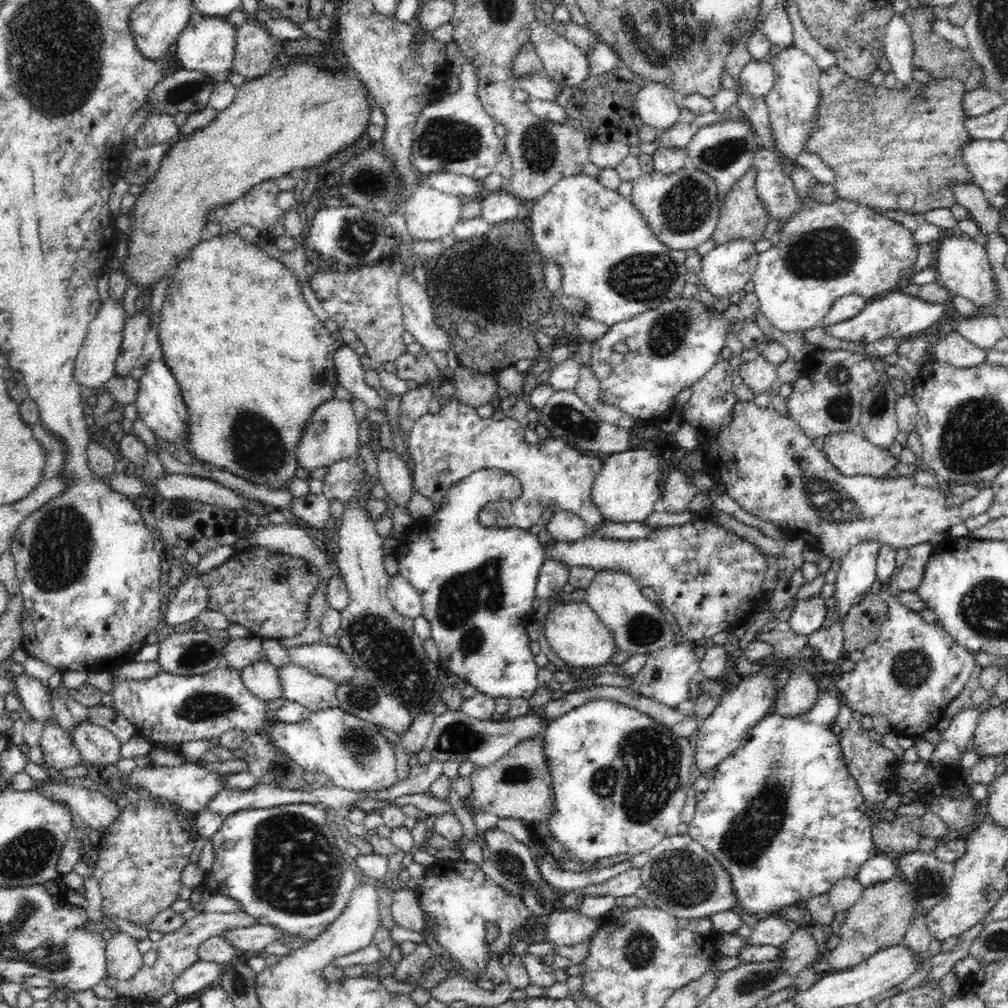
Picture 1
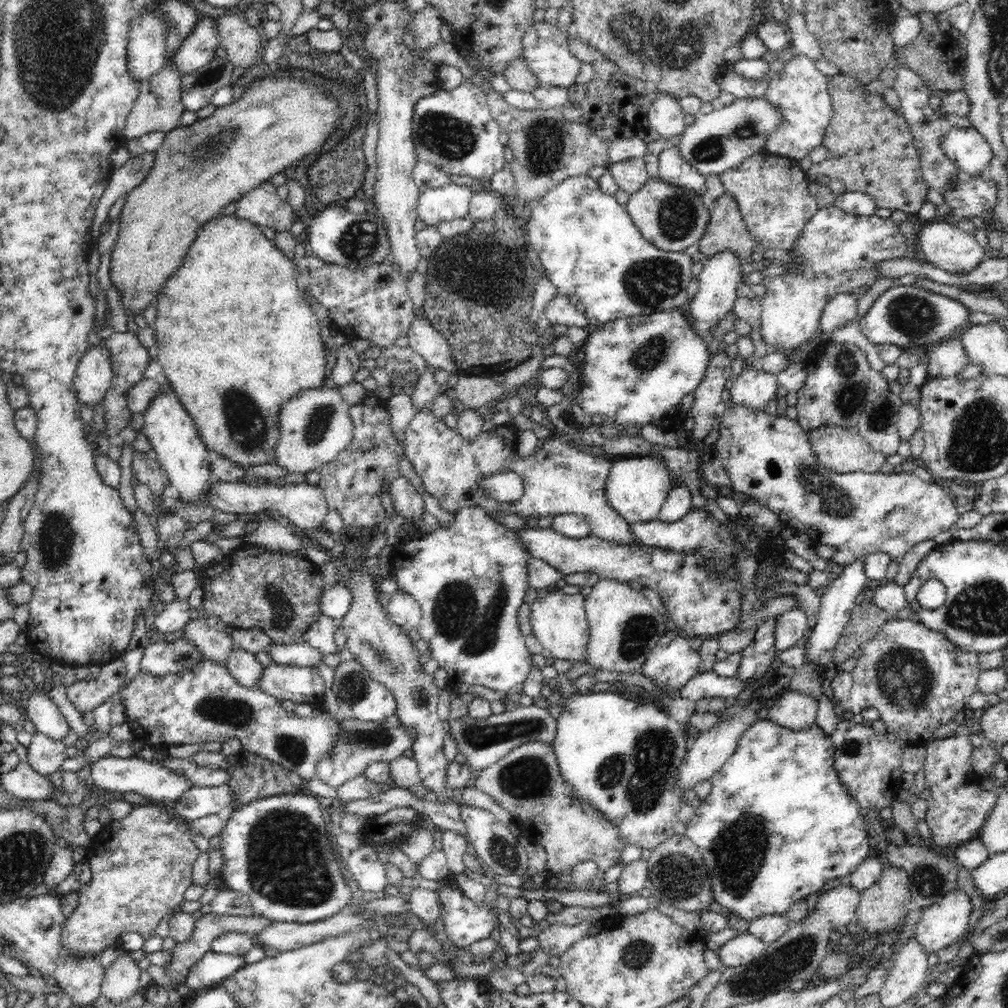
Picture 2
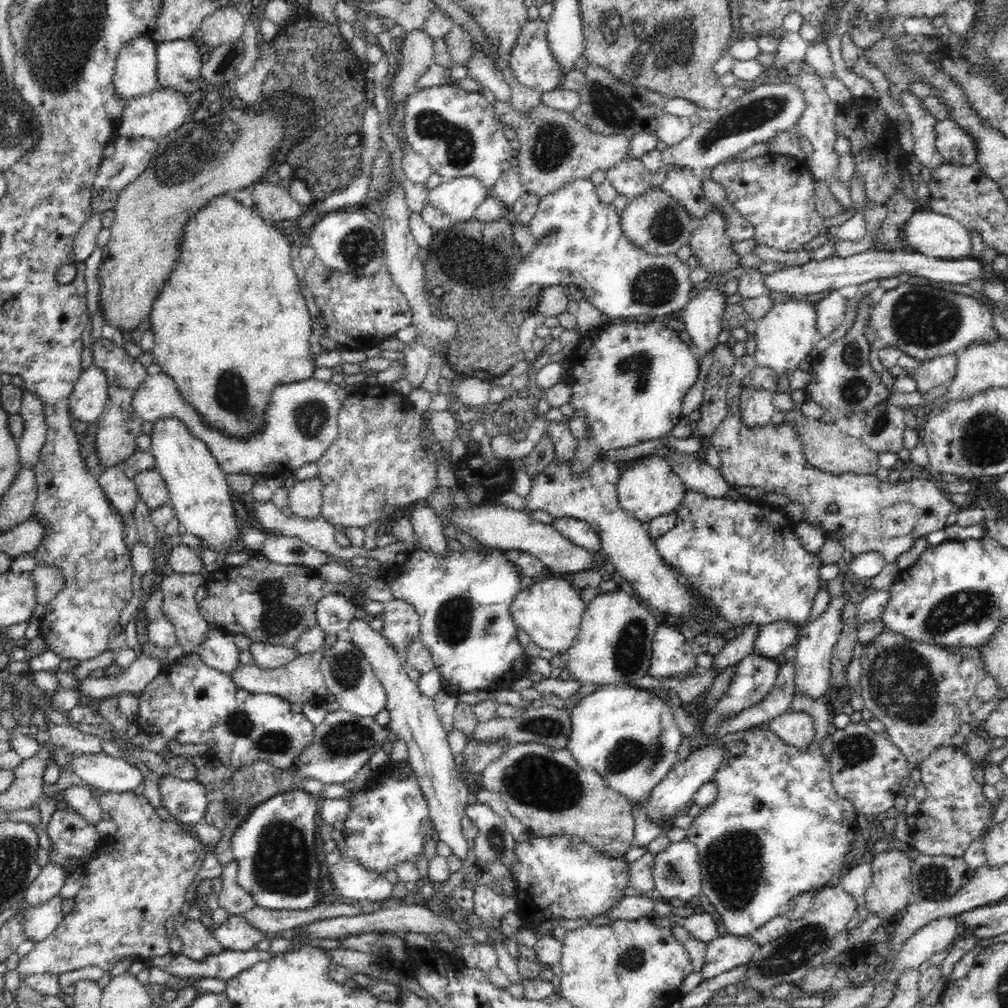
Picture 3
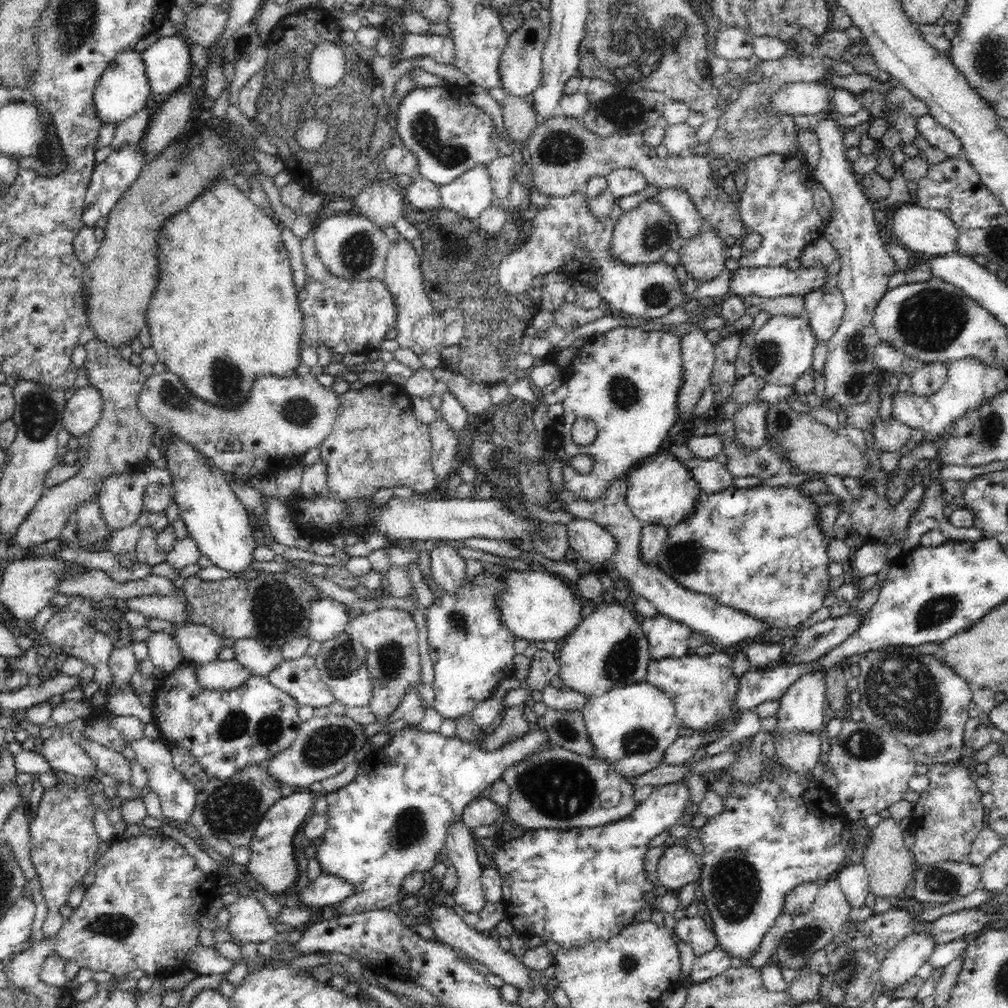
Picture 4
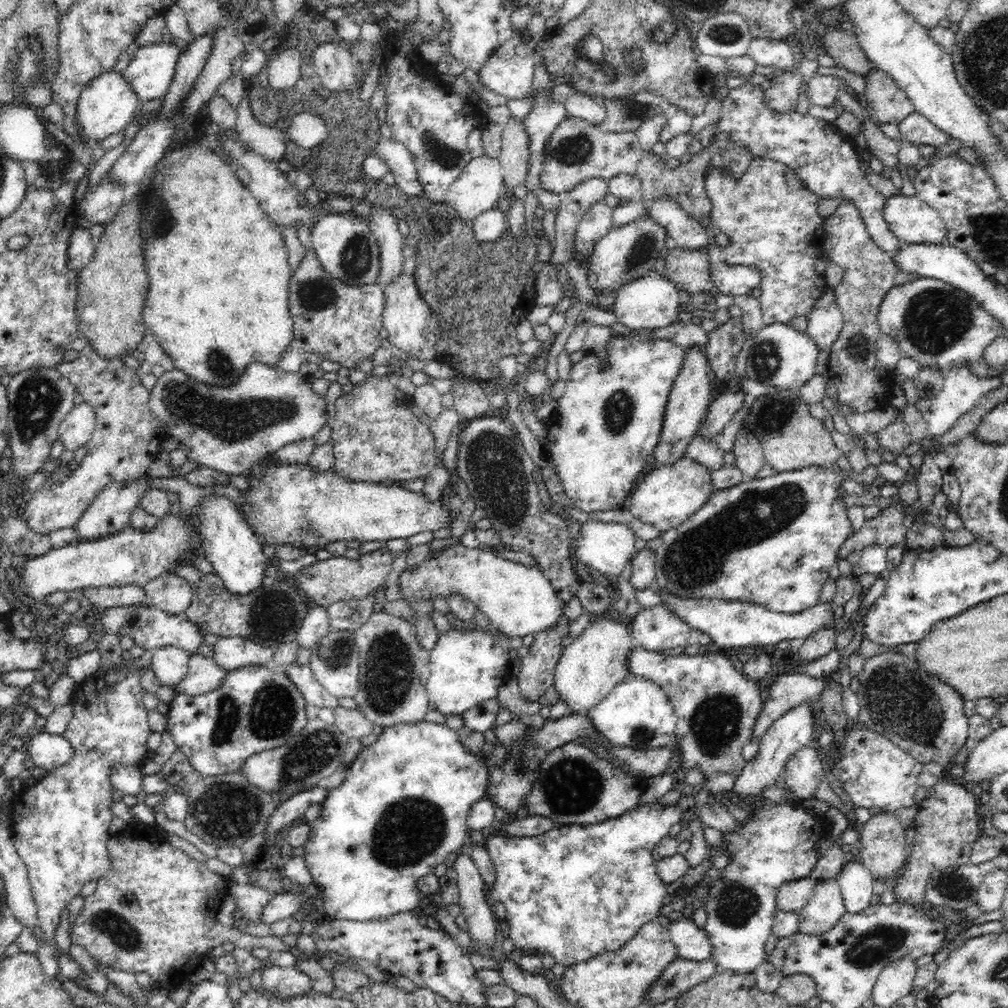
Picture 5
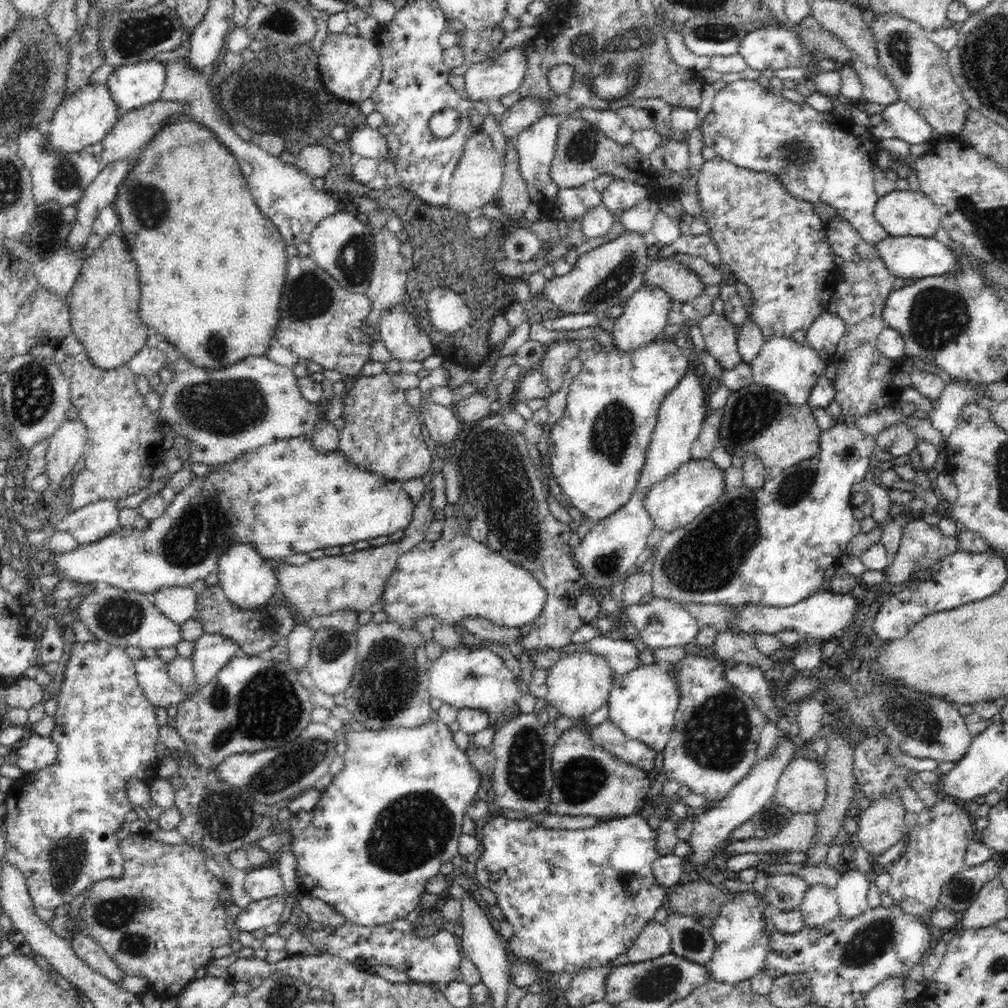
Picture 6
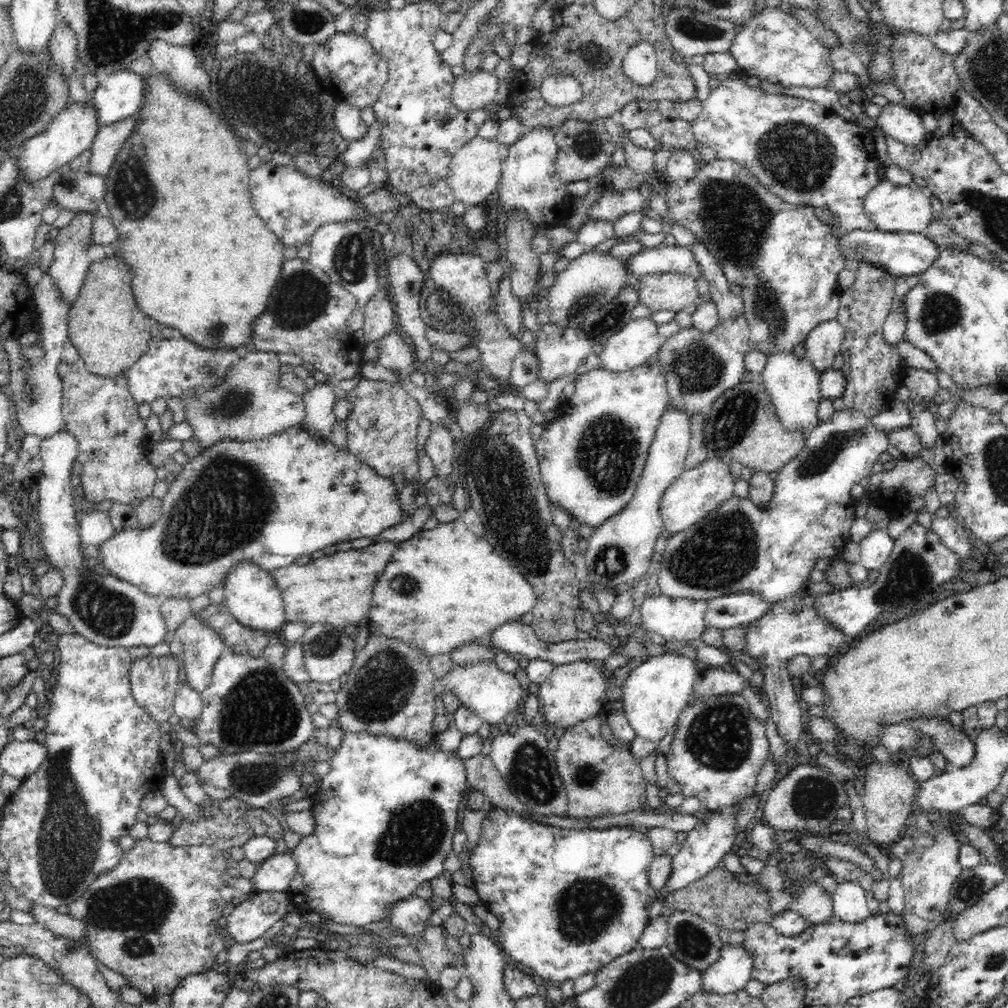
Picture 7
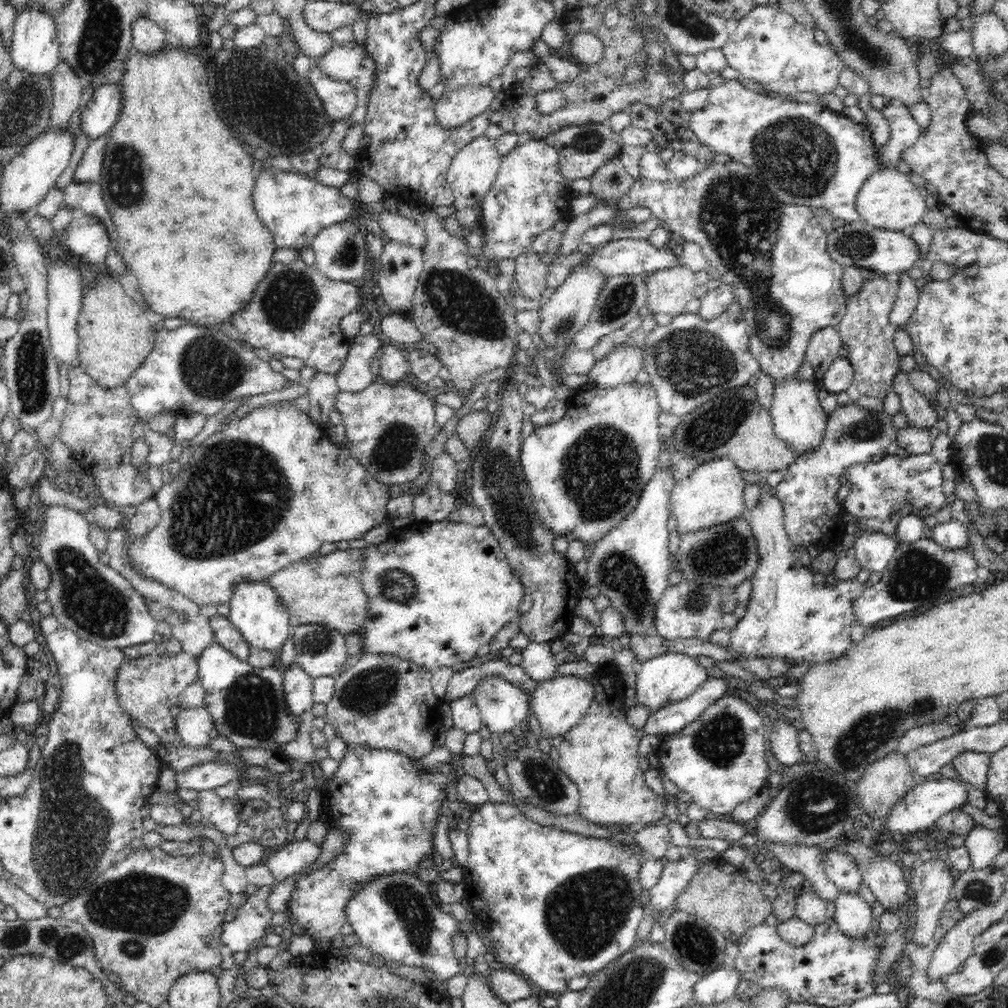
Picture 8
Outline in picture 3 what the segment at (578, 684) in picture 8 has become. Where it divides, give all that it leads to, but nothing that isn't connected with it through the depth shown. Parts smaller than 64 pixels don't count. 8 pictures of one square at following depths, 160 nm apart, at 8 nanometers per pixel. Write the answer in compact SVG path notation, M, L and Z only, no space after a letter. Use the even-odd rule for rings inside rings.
M618 588L597 594L587 605L578 634L565 654L570 677L582 685L595 684L599 687L634 682L648 676L657 626L656 618L635 595Z

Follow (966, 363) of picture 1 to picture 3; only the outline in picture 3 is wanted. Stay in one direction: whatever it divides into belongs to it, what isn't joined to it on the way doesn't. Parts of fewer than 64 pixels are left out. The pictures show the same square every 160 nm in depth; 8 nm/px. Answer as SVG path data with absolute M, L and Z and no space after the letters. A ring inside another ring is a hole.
M954 354L920 362L913 376L916 380L917 391L923 395L931 388L948 385L956 376L957 364L958 359Z

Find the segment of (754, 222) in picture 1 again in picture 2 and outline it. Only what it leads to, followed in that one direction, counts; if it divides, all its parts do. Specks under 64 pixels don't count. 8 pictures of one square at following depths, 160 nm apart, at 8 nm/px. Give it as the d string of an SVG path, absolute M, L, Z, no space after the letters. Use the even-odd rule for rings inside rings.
M729 195L719 196L709 205L710 220L697 242L705 256L731 250L742 263L751 256L756 242L743 221L738 203Z

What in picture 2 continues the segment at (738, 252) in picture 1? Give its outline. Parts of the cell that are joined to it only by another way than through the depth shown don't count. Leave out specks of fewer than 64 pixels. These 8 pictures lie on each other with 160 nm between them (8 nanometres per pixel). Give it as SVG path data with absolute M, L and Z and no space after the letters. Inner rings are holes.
M731 250L718 252L714 256L708 256L703 264L702 272L699 274L699 290L696 296L689 300L688 314L694 321L705 323L714 328L723 322L733 311L737 300L739 282L742 281L740 266L742 265L738 255Z

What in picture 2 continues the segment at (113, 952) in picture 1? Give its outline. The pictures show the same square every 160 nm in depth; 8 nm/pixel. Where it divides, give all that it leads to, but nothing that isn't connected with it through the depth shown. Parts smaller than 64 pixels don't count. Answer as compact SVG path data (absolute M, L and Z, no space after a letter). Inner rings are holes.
M121 948L121 954L105 969L101 995L114 1004L126 1002L130 996L138 992L140 972L138 962L134 961L129 951Z

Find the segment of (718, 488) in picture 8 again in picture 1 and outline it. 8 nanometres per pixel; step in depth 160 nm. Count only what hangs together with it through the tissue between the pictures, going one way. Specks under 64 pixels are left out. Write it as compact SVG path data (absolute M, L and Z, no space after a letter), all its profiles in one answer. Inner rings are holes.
M628 450L608 455L602 462L592 486L592 501L596 503L598 512L607 521L615 523L643 522L659 507L662 496L662 470L658 458L652 451Z

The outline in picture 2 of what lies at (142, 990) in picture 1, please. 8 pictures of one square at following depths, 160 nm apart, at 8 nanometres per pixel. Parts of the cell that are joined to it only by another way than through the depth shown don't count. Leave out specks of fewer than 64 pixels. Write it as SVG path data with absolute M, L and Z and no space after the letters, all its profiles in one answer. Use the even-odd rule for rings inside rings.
M204 914L200 920L196 920L194 932L188 941L176 943L174 950L168 951L172 960L166 964L164 973L174 979L176 984L184 981L190 967L210 951L212 942L221 934L230 931L258 934L272 924L268 918L258 914L246 917Z

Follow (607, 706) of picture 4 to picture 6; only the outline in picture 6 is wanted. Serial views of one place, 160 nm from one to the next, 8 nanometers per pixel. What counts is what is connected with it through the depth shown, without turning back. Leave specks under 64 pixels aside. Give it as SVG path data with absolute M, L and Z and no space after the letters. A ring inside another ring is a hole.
M655 662L642 665L614 679L609 694L609 717L622 734L643 742L655 751L662 752L673 733L675 713L680 702L680 681L672 663Z

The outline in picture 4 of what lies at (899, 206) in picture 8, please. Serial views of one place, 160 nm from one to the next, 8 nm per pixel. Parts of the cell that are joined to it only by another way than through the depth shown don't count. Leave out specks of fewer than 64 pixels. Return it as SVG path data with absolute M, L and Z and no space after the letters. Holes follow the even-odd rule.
M916 203L899 204L891 212L890 229L894 240L910 250L913 255L938 256L958 250L958 229L952 219L939 210L927 209Z

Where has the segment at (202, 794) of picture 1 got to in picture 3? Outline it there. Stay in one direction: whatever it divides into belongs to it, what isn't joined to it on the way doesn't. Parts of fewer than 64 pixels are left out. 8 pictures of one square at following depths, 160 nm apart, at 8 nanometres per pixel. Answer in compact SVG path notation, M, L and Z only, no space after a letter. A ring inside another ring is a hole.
M102 752L100 754L76 754L68 762L74 774L85 786L103 790L104 793L126 793L144 784L144 776L134 763Z

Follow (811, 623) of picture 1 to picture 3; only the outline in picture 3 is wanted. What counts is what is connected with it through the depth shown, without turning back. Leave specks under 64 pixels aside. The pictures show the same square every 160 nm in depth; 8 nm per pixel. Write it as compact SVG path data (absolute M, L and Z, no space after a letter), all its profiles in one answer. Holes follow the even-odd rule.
M781 620L761 626L754 639L753 652L764 658L781 660L784 650L796 645L797 627L798 623Z

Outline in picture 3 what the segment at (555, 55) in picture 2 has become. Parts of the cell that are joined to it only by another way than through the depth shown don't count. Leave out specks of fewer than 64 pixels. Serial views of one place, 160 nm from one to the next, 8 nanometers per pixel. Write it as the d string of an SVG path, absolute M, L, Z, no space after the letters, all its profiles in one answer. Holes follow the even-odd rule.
M539 18L526 22L516 39L514 48L507 56L509 67L518 79L518 82L541 92L558 89L564 74L561 71L561 66L554 60L553 54L551 53L546 38L547 28L547 22Z

